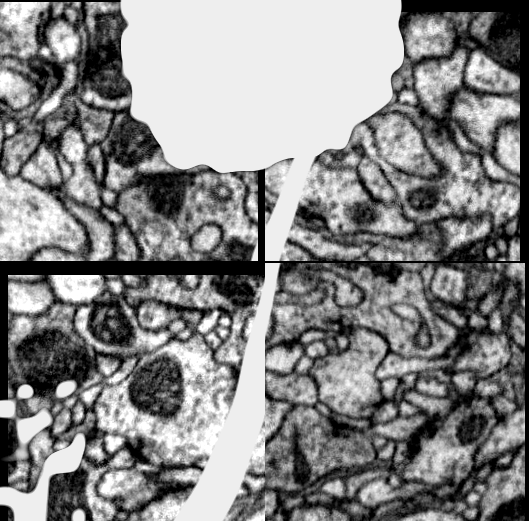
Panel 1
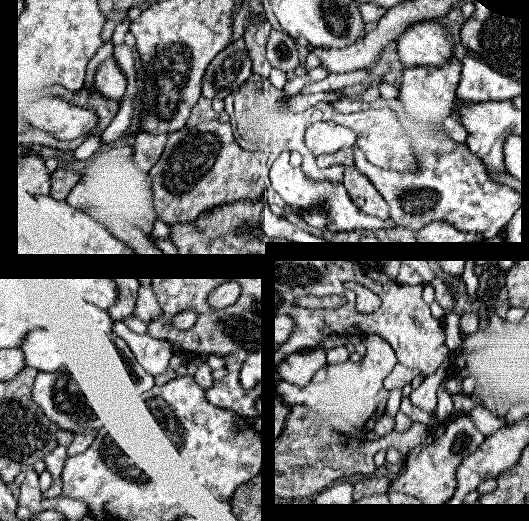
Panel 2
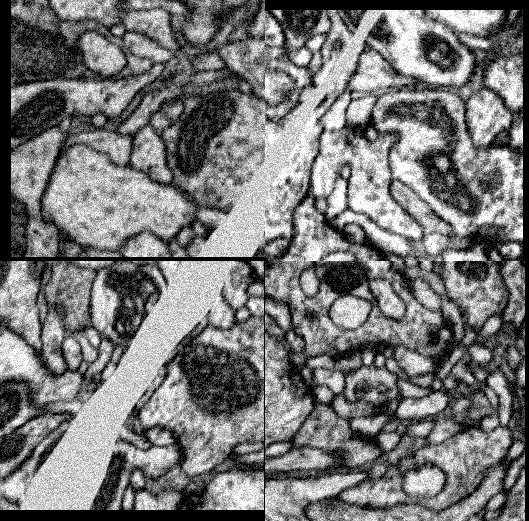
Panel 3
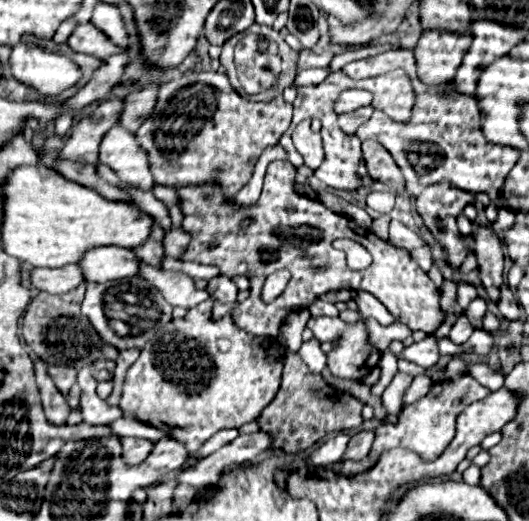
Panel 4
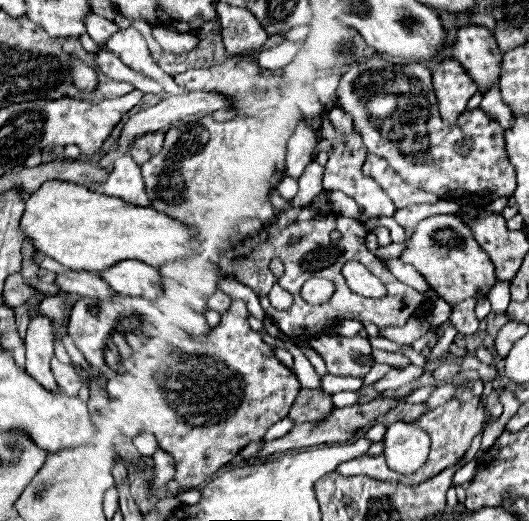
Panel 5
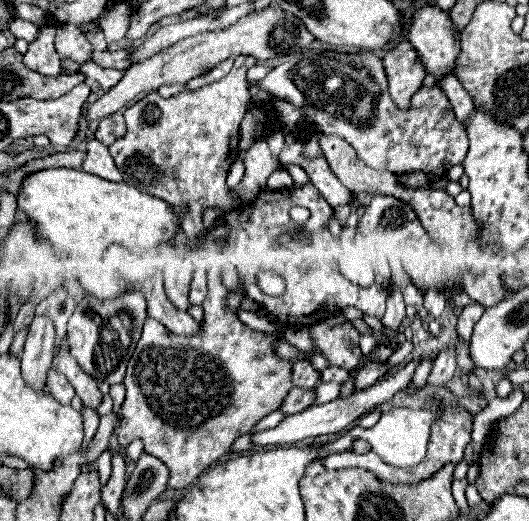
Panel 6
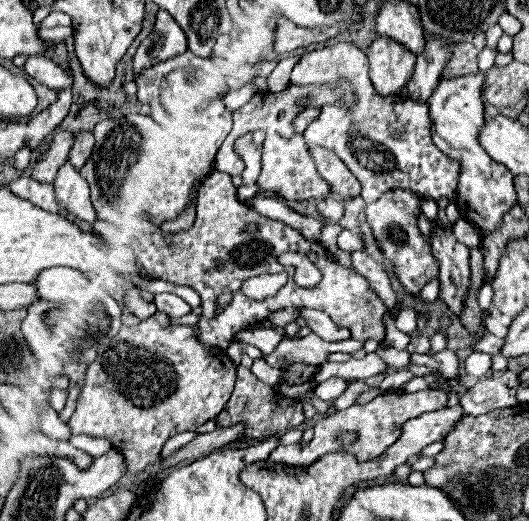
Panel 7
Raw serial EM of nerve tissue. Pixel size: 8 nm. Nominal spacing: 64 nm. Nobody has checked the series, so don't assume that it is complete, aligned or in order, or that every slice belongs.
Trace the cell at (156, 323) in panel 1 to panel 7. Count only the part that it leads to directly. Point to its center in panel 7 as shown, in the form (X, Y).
(138, 305)

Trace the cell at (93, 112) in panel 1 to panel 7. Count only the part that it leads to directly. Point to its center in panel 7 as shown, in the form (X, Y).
(84, 144)

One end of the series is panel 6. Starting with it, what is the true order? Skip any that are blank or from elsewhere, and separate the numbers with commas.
6, 5, 3, 7, 4, 2, 1

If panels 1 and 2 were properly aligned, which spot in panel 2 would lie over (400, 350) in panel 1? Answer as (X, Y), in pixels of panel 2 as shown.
(404, 358)

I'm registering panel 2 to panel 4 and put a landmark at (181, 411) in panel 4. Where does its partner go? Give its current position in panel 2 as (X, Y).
(126, 503)

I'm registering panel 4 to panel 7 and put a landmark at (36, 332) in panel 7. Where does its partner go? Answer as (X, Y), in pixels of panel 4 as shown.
(95, 312)

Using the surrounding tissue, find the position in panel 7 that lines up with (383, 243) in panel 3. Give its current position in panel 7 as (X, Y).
(297, 208)

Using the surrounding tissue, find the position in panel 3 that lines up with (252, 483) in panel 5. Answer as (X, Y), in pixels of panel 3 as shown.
(258, 481)

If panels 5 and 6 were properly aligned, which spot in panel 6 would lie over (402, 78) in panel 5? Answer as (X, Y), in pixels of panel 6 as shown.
(348, 61)

